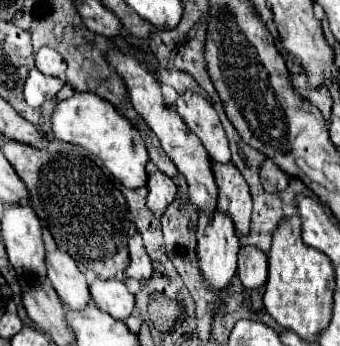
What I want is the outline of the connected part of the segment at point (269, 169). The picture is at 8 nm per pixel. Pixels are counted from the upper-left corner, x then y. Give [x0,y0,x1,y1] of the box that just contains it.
[261,160,289,192]

